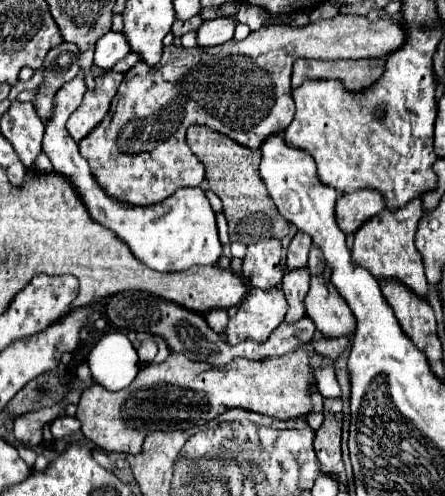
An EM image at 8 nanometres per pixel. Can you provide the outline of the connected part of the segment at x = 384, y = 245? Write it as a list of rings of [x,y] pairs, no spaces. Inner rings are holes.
[[[417,197],[409,201],[403,209],[385,209],[379,215],[367,219],[357,231],[351,249],[351,257],[357,265],[371,271],[375,279],[399,279],[409,289],[413,289],[419,297],[427,295],[427,279],[425,279],[425,265],[421,253],[415,247],[415,231],[417,223],[423,215],[423,199]]]

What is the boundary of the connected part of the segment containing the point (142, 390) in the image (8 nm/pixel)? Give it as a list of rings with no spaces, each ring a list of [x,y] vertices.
[[[313,343],[291,355],[263,361],[235,357],[227,365],[191,361],[185,355],[171,353],[159,365],[141,367],[135,383],[123,391],[111,393],[97,385],[85,389],[77,405],[77,419],[81,421],[83,435],[101,449],[139,453],[143,439],[151,431],[189,429],[197,423],[205,425],[229,407],[243,407],[279,419],[307,415],[311,411],[309,383],[315,381],[309,369],[311,355]]]

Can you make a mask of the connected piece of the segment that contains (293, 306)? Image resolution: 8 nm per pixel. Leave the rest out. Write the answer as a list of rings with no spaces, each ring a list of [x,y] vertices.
[[[299,267],[299,269],[291,269],[285,273],[283,277],[283,293],[287,297],[287,303],[289,303],[289,311],[287,311],[287,317],[285,321],[295,321],[295,319],[301,319],[305,315],[305,295],[309,291],[309,285],[311,285],[311,273],[307,271],[307,267]]]

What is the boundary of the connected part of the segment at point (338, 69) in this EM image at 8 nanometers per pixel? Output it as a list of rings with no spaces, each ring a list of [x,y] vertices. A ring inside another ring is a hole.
[[[297,59],[293,65],[293,87],[299,87],[305,79],[341,79],[345,87],[351,91],[359,91],[369,87],[381,75],[381,65],[375,65],[375,59],[357,59],[357,61],[311,61],[311,59]]]

